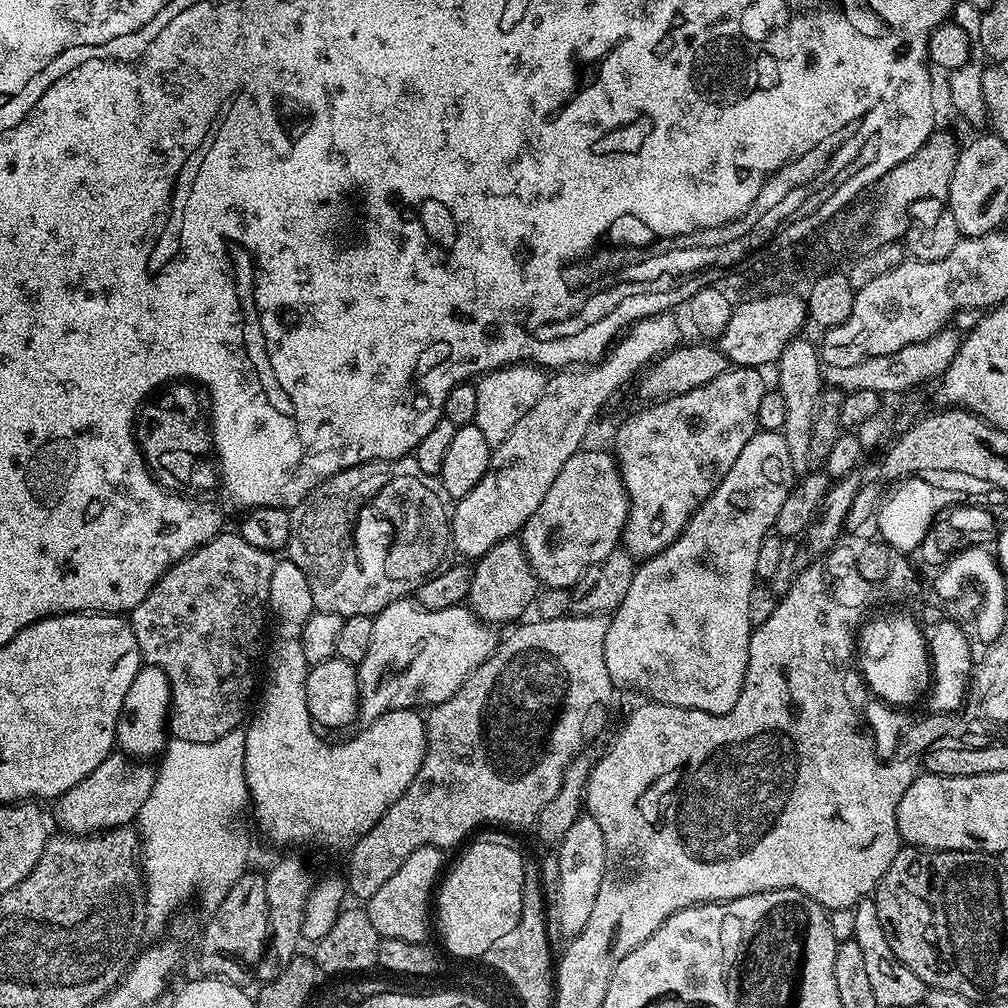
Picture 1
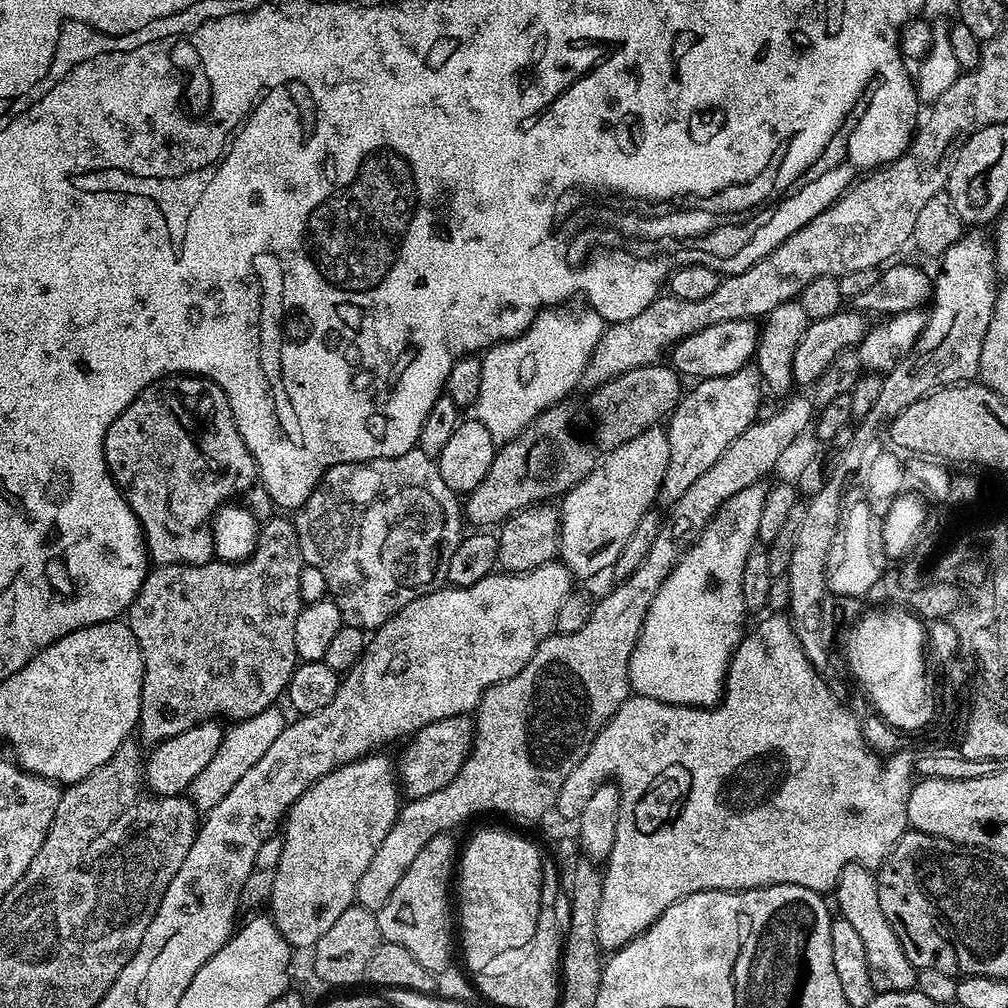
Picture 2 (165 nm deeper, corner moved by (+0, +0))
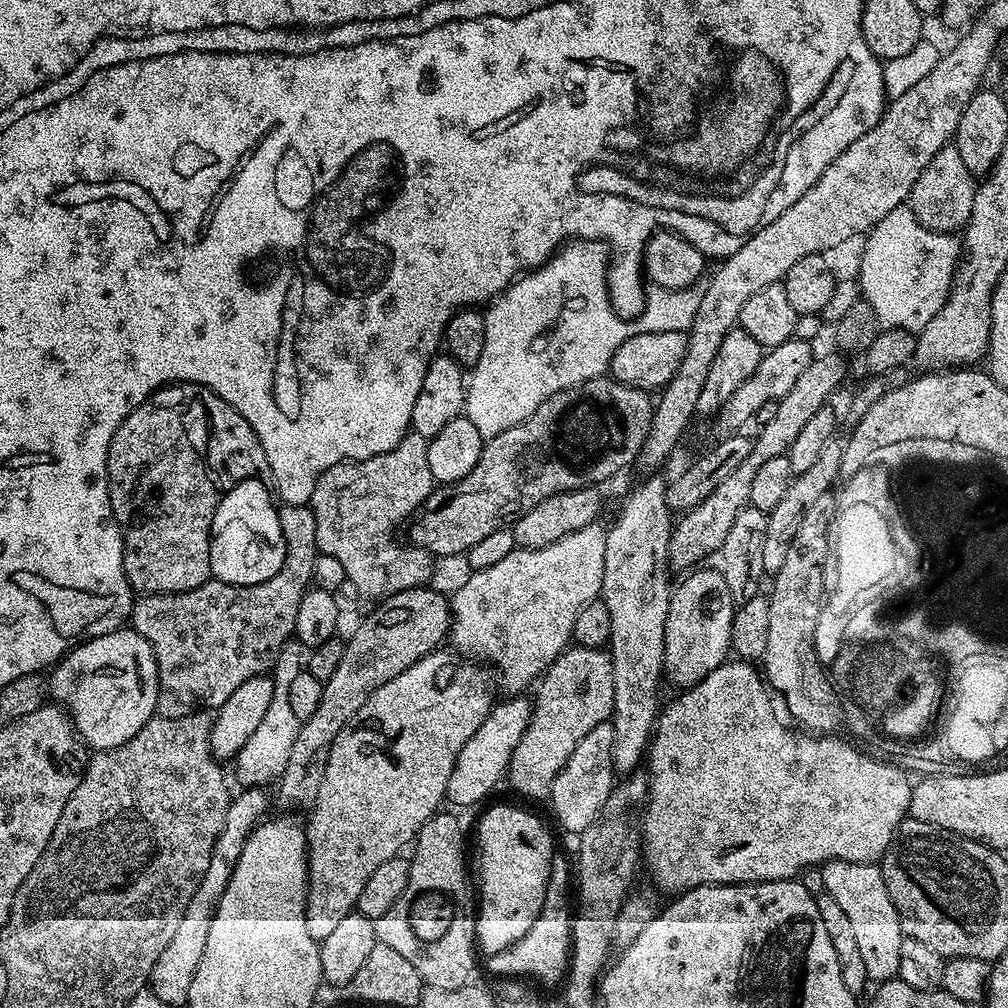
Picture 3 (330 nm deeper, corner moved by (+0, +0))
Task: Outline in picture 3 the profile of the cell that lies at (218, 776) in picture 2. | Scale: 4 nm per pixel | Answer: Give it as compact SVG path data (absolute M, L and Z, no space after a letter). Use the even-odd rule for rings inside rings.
M293 638L287 640L280 648L280 653L276 655L276 662L271 669L270 675L274 681L274 698L270 701L270 707L266 710L266 715L262 717L262 723L254 729L254 734L250 734L250 739L246 741L246 746L237 754L234 767L236 767L236 780L248 790L260 790L275 781L286 770L286 761L290 759L290 749L293 748L295 740L298 739L298 730L302 723L294 715L294 710L290 710L290 682L298 678L302 670L302 657L306 649L299 640Z

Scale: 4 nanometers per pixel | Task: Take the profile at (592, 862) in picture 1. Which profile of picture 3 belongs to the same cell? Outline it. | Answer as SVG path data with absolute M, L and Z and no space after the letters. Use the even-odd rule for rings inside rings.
M652 476L642 481L625 498L616 521L606 532L599 599L610 610L607 647L614 670L614 706L610 717L612 766L620 774L633 773L641 767L662 704L660 680L664 676L666 614L674 591L673 585L668 585L668 550L674 516L666 502L665 487L665 477Z

